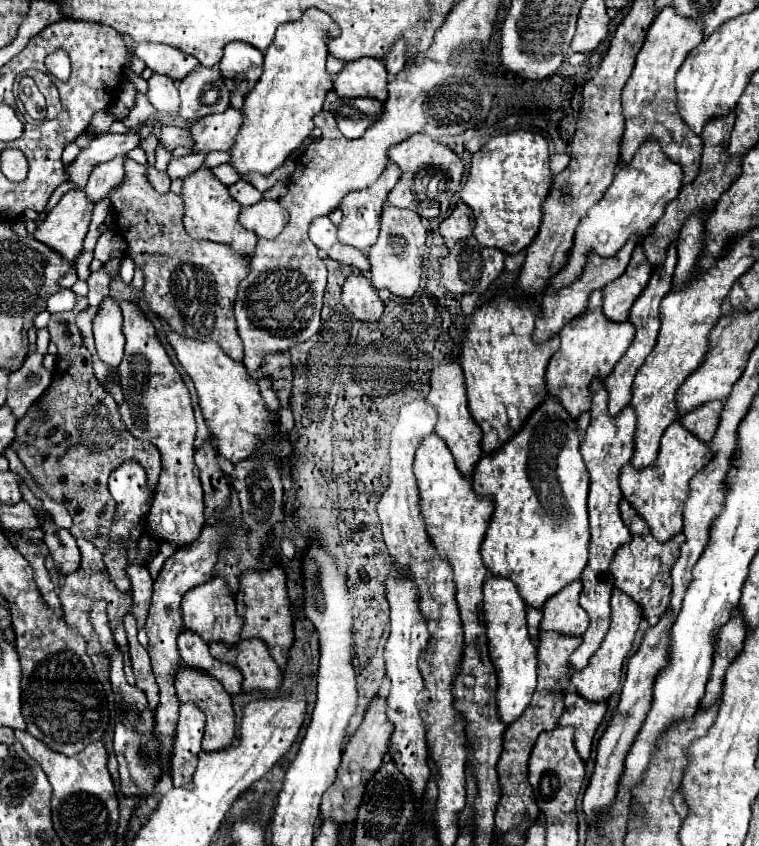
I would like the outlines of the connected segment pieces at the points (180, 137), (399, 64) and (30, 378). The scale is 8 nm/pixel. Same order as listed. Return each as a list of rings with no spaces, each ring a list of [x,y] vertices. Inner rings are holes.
[[[162,127],[160,129],[160,143],[168,151],[174,151],[176,147],[194,145],[194,141],[190,137],[190,131],[188,129],[180,129],[180,127]]]
[[[398,39],[398,43],[394,45],[394,49],[390,49],[390,53],[386,55],[384,63],[388,69],[388,79],[394,79],[396,73],[404,67],[406,63],[406,53],[408,53],[408,43],[406,39]]]
[[[46,327],[38,329],[38,341],[36,341],[38,351],[30,353],[26,357],[24,365],[20,367],[20,371],[10,375],[6,403],[14,411],[16,417],[24,417],[28,407],[40,399],[40,395],[48,389],[48,385],[52,381],[52,373],[46,371],[42,365],[42,359],[48,351],[48,343],[50,343],[48,329]]]

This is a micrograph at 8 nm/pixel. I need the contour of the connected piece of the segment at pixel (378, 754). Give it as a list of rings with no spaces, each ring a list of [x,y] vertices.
[[[374,699],[364,715],[362,725],[356,729],[356,733],[350,737],[350,741],[344,747],[342,753],[342,763],[338,767],[338,777],[334,785],[322,795],[320,803],[320,821],[326,819],[356,819],[358,807],[362,803],[364,787],[366,783],[374,777],[374,773],[380,769],[384,753],[388,751],[388,739],[392,735],[392,725],[386,719],[386,701],[384,699]]]

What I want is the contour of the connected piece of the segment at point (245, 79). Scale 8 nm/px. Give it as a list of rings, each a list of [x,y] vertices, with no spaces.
[[[232,41],[226,45],[220,61],[226,87],[236,95],[248,95],[262,75],[262,61],[264,55],[262,51],[254,49],[254,45],[246,45],[242,41]]]

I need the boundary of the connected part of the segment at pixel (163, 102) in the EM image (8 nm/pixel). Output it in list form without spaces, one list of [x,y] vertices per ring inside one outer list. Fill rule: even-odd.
[[[154,73],[148,79],[148,85],[150,85],[148,99],[150,99],[150,103],[158,111],[164,111],[164,113],[178,111],[180,97],[178,97],[178,89],[176,89],[176,85],[174,85],[174,81],[170,77],[164,77],[164,75]]]

